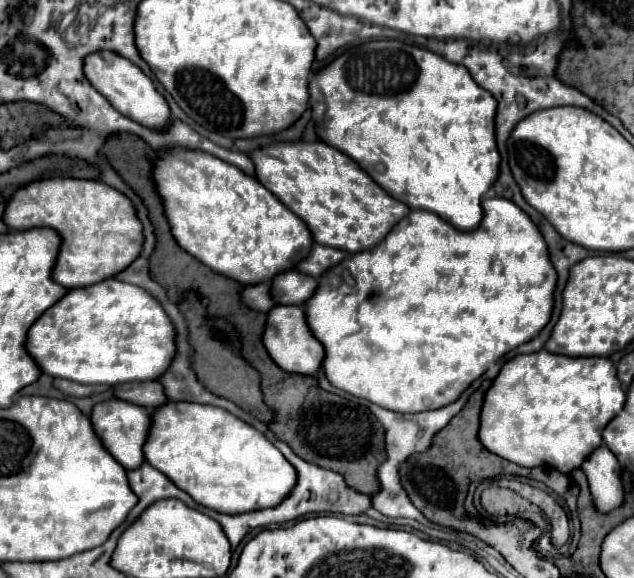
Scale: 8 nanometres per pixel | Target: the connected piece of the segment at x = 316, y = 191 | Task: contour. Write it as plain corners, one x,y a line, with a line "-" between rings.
322,141
276,143
254,151
252,161
260,183
308,225
316,243
342,249
350,255
376,247
394,223
410,211
410,207
386,195
354,159

